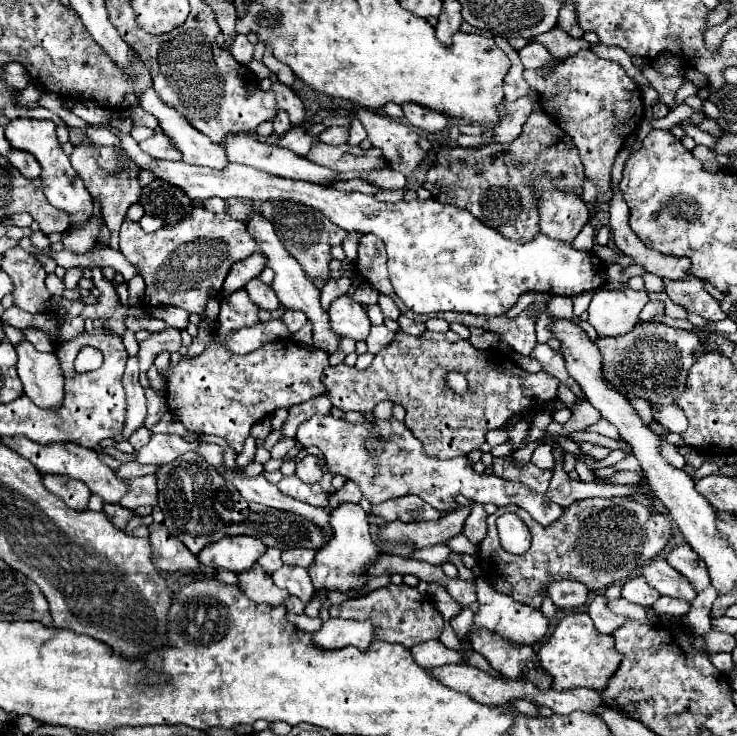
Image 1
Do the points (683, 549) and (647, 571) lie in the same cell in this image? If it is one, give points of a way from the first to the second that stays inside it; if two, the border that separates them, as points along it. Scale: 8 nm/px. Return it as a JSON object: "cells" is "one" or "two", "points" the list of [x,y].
{"cells":"two","points":[[666,559],[666,562],[676,569],[676,572],[679,572],[690,581],[691,587],[697,593]]}

